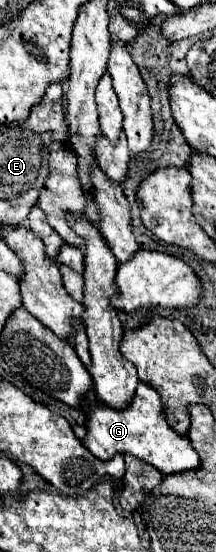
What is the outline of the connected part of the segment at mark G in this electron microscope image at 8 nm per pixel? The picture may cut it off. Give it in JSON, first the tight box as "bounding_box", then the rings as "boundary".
{"bounding_box":[85,384,199,476],"boundary":[[[141,384],[137,386],[135,398],[125,410],[113,410],[95,404],[89,420],[87,420],[87,438],[85,446],[89,452],[99,460],[111,460],[115,454],[133,454],[145,464],[155,466],[163,476],[175,472],[195,472],[199,470],[199,454],[187,440],[187,436],[177,434],[163,412],[161,396],[151,386]]]}

